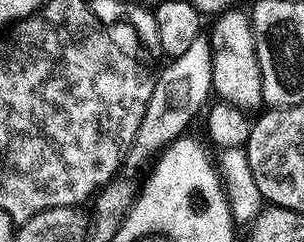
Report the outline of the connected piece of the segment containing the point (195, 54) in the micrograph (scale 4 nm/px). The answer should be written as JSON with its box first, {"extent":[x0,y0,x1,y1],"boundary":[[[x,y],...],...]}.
{"extent":[125,33,214,165],"boundary":[[[200,33],[184,54],[172,58],[152,82],[149,103],[137,129],[137,135],[125,158],[126,164],[139,165],[151,155],[156,156],[167,145],[182,136],[195,113],[208,104],[212,96],[212,55],[214,50],[208,34]]]}

